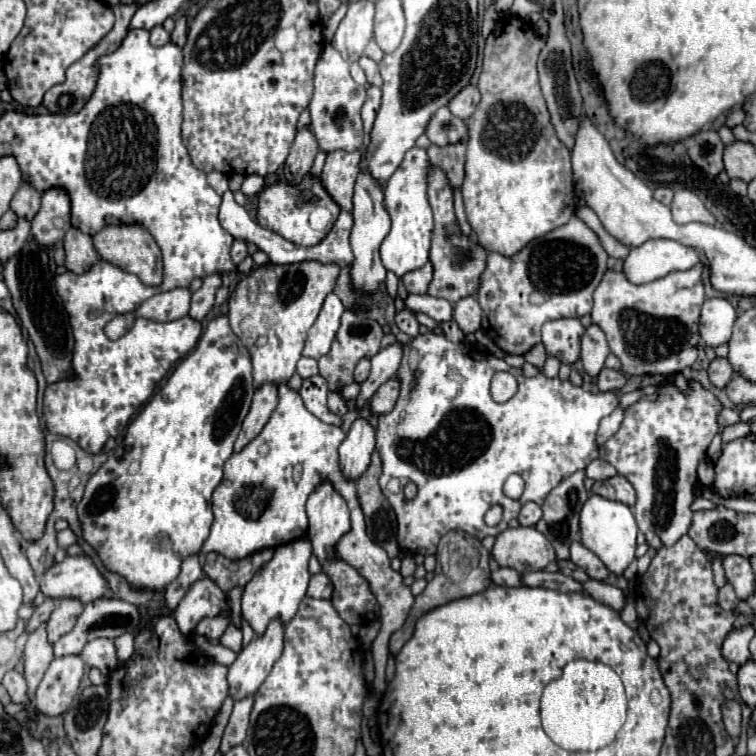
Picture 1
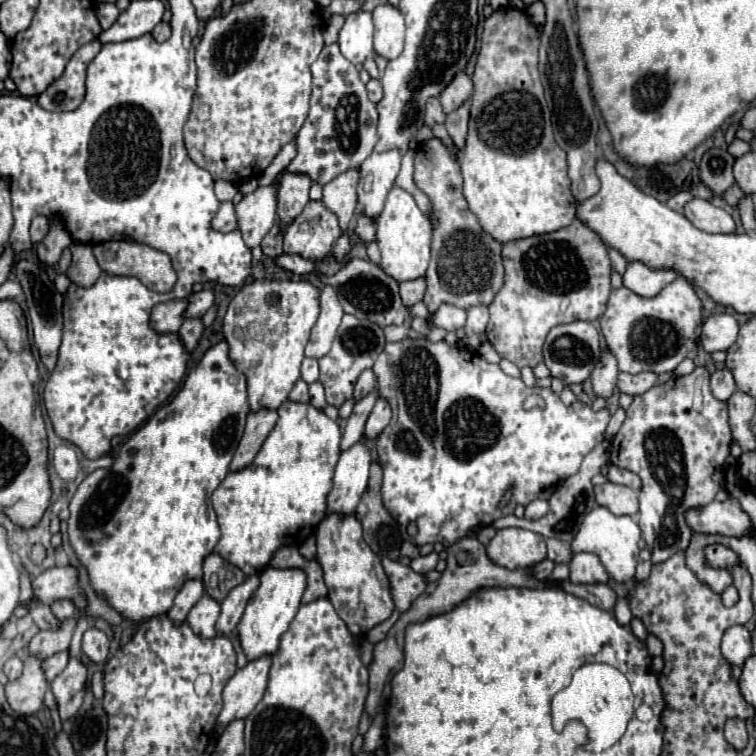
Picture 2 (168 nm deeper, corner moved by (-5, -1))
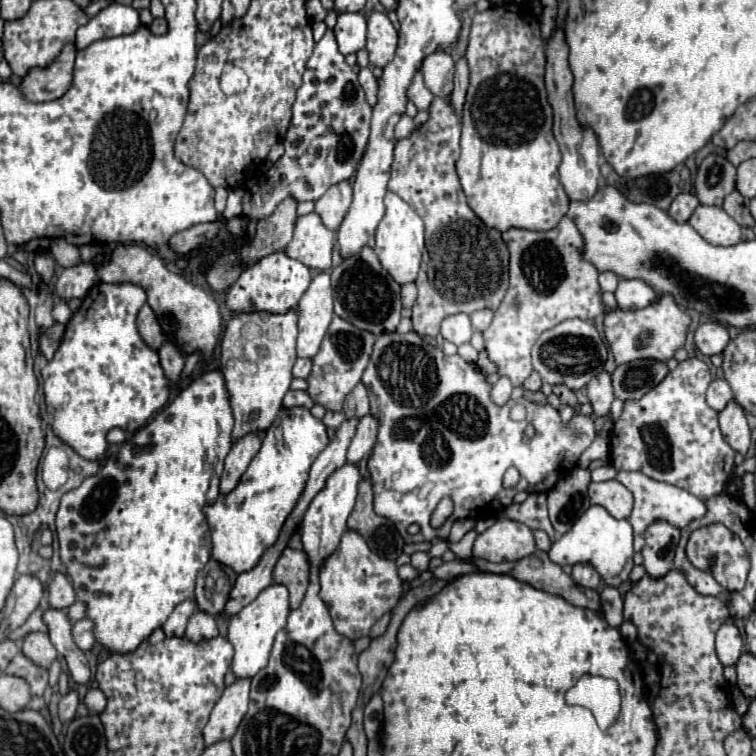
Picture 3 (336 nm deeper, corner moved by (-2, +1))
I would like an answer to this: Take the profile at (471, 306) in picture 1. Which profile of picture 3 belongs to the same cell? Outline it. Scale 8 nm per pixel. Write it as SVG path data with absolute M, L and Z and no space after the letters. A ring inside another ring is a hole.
M481 309L481 311L475 311L475 313L471 315L471 323L473 323L473 327L479 329L479 331L485 331L485 329L489 327L491 319L493 319L493 311L491 311L491 309Z

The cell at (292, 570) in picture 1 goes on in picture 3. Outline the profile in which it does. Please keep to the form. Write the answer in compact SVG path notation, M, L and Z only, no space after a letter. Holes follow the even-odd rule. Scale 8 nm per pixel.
M273 583L267 589L263 589L255 601L245 605L235 617L231 617L227 639L231 641L231 645L235 649L235 657L233 657L233 665L231 665L235 677L239 677L239 679L253 677L261 667L267 665L269 655L271 655L271 647L273 647L273 637L279 629L285 627L289 611L291 609L289 609L287 587Z

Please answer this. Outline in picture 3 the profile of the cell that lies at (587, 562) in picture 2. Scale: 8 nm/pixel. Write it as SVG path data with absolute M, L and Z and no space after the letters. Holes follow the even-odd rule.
M577 563L577 565L573 565L571 577L573 577L573 581L575 581L577 585L581 585L581 587L599 589L599 585L601 585L599 573L597 573L589 563Z

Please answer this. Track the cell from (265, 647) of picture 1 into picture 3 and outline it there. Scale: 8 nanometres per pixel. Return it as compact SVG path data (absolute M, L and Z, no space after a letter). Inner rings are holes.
M237 679L233 685L225 687L221 699L215 703L209 723L205 725L203 737L205 743L211 745L219 739L231 739L241 723L241 719L245 717L247 705L249 705L249 687L251 687L251 679Z

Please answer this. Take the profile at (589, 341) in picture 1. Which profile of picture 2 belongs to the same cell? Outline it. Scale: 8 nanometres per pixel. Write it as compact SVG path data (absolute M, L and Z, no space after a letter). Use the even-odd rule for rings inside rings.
M604 351L600 357L600 363L596 365L590 381L594 387L594 395L608 399L616 387L616 377L618 377L618 367L616 367L616 359L610 351Z

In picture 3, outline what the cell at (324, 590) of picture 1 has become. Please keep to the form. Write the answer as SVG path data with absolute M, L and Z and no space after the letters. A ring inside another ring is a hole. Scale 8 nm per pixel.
M285 547L273 567L273 583L289 587L291 609L297 609L301 605L305 591L309 587L309 573L311 573L311 561L307 553Z

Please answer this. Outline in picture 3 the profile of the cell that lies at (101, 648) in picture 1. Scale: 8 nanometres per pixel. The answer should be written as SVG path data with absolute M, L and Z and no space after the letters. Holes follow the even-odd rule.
M81 619L73 623L73 639L81 647L81 651L89 651L95 645L95 633L93 633L93 621Z

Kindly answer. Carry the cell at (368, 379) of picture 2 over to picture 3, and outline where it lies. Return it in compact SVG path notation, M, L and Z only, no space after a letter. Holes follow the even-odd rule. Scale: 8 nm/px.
M357 383L357 387L347 395L343 411L345 411L347 419L351 419L351 417L361 419L369 413L369 395L367 395L367 389L363 383Z

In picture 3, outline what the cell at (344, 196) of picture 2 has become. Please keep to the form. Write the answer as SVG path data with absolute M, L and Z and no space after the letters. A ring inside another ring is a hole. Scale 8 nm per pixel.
M349 180L341 181L333 187L329 187L329 191L325 191L325 195L315 201L315 213L323 219L323 223L329 229L339 229L343 217L347 215L347 209L351 205L353 198L353 187Z

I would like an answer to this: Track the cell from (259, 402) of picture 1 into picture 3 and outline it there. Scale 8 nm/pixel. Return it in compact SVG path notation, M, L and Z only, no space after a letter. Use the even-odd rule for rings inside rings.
M251 431L237 443L233 443L229 455L225 457L225 469L221 475L221 493L231 491L239 483L239 477L245 473L247 465L261 447L261 437L263 437L261 431Z

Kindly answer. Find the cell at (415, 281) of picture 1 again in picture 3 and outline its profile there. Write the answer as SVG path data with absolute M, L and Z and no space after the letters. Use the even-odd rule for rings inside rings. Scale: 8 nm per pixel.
M415 283L401 285L401 301L403 301L403 307L411 309L413 303L415 303L415 299L417 299L417 287L415 287Z

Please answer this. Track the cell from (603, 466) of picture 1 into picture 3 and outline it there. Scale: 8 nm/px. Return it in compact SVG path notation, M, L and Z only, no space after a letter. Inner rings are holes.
M619 471L617 473L617 481L623 483L635 495L635 507L633 507L633 513L629 517L629 523L633 525L635 533L639 533L639 535L655 519L665 519L665 521L673 523L675 527L683 529L691 521L701 519L707 513L707 505L705 505L703 499L699 499L699 497L695 497L695 495L691 495L691 493L679 489L679 487L673 487L669 483L661 483L661 481L649 479L647 475L643 475L639 471Z

